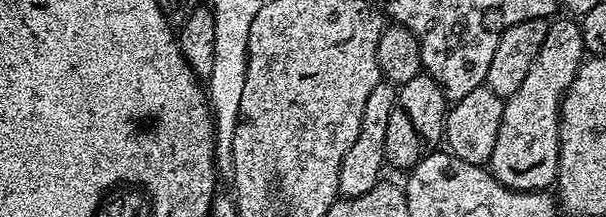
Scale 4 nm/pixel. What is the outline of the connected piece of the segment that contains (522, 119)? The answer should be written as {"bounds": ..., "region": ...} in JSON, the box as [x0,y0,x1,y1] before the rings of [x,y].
{"bounds":[489,17,585,191],"region":[[[556,17],[545,32],[545,41],[541,44],[541,52],[537,52],[537,60],[529,67],[525,81],[511,98],[503,103],[501,128],[497,128],[497,144],[493,144],[493,156],[489,169],[493,177],[510,190],[546,191],[556,185],[559,177],[559,113],[563,107],[563,98],[577,76],[579,66],[585,61],[583,48],[583,28],[578,21],[570,17]]]}

